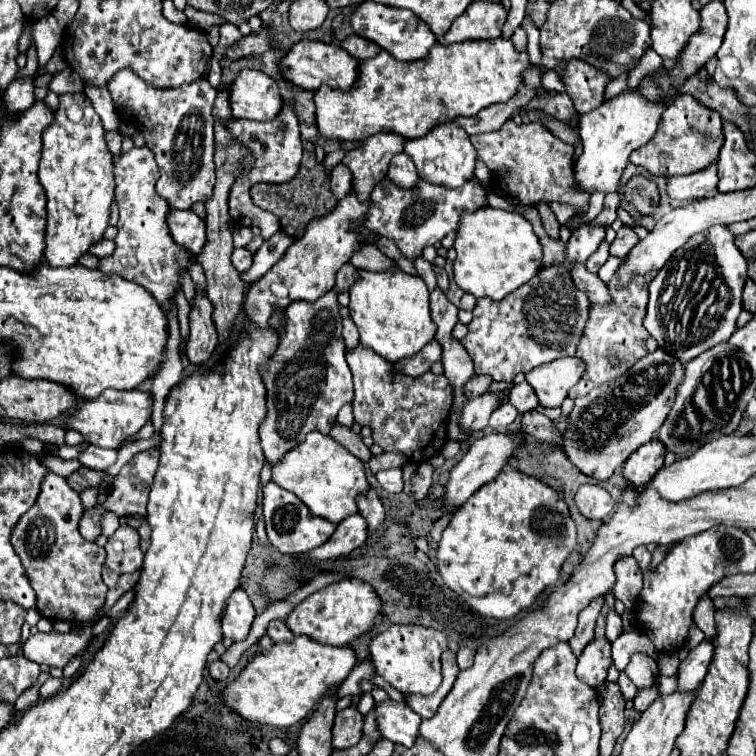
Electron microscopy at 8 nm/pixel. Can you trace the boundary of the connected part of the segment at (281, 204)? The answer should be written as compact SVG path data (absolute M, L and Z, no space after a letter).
M303 144L303 162L301 162L301 170L299 174L287 182L287 184L255 184L251 188L251 198L253 202L263 208L263 210L269 210L273 212L279 222L281 222L281 230L285 234L289 234L291 238L301 238L303 236L303 230L307 226L307 222L311 218L317 218L317 216L323 216L327 212L331 212L335 206L337 206L337 196L331 192L329 188L329 182L331 182L331 176L325 168L323 162L317 162L315 158L315 150L309 150L311 144Z

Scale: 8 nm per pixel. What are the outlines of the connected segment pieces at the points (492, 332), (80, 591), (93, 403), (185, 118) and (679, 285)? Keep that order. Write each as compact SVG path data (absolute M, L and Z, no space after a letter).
M575 228L567 242L567 260L557 266L541 270L531 282L523 284L511 298L495 302L491 298L479 298L473 308L473 320L469 332L461 340L465 350L475 362L475 374L489 374L497 382L511 382L519 372L529 372L535 366L553 362L555 358L575 356L577 344L583 336L589 320L589 300L575 286L571 278L571 266L585 262L605 238L605 228Z
M47 474L35 506L19 518L11 534L11 544L37 594L37 610L49 620L87 622L103 606L109 590L101 578L105 550L87 542L79 532L83 512L81 498L69 488L67 480Z
M105 390L99 398L95 400L85 400L75 414L69 418L67 428L79 430L83 438L101 448L119 448L123 442L131 440L147 422L151 422L151 412L153 412L153 400L149 392L143 390L131 390L131 392L121 392L121 390Z
M131 70L115 74L107 88L121 120L133 124L141 134L145 134L143 138L155 154L155 162L161 170L157 192L169 202L169 206L185 210L191 208L193 202L205 202L215 186L211 110L217 90L205 78L173 90L155 90Z
M725 224L711 226L707 232L695 234L683 250L675 252L675 258L663 266L663 270L649 284L649 304L645 328L659 342L659 348L671 350L671 354L683 358L685 362L693 360L701 352L727 342L735 332L737 316L743 310L743 286L747 282L747 258L735 246L735 234Z

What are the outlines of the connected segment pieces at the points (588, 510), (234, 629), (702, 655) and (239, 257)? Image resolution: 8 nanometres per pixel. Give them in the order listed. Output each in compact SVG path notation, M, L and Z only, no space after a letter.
M601 484L579 486L575 494L575 504L583 516L595 518L595 520L605 520L615 506L609 492Z
M237 588L227 604L225 616L223 616L223 634L225 638L231 638L233 642L241 642L249 636L251 624L255 620L255 608L247 594Z
M703 640L697 648L693 648L687 656L685 662L681 662L679 666L679 690L691 690L691 688L697 688L705 674L707 674L707 668L713 660L713 654L715 654L715 640Z
M239 248L233 252L233 266L239 270L239 274L243 274L251 268L251 260L253 260L253 254L245 248Z

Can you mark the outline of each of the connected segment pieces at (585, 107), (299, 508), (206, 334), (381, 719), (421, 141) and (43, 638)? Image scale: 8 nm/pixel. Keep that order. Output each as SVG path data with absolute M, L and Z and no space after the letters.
M569 60L561 80L565 82L565 90L571 96L575 110L587 114L605 102L605 88L611 78L583 60Z
M269 482L263 486L263 516L267 524L267 536L269 542L283 554L303 554L311 548L321 546L331 538L335 532L335 524L327 522L325 518L313 516L311 510L289 490L277 486L275 482Z
M195 290L195 298L191 302L189 326L191 332L187 342L187 356L193 364L203 364L209 360L219 340L213 322L213 304L201 290Z
M387 700L383 704L377 704L375 712L377 712L377 724L383 738L395 744L403 744L407 748L415 744L423 718L415 714L407 704Z
M447 122L447 126L439 126L439 130L431 130L427 138L417 138L407 142L405 154L411 156L411 160L417 166L417 172L421 180L431 184L443 184L447 188L461 188L475 176L475 160L477 152L465 134L465 130L459 130L455 122Z
M87 624L81 630L71 630L65 634L59 632L49 632L49 634L31 634L29 640L23 644L23 654L31 658L33 662L55 666L55 668L65 668L71 658L83 654L93 638L93 624Z

